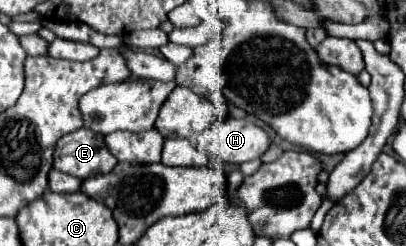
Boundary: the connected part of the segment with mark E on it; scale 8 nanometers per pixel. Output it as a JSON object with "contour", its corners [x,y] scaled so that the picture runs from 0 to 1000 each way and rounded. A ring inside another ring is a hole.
{"contour":[[[207,516],[153,557],[133,606],[133,687],[197,728],[271,703],[286,663],[256,557]]]}

